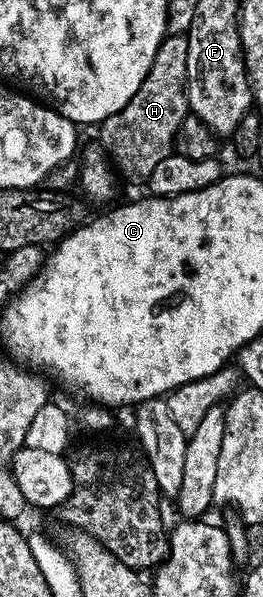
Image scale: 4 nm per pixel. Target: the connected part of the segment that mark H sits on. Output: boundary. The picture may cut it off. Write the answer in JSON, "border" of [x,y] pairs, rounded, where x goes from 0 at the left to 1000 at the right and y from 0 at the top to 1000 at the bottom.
{"border":[[[700,57],[631,60],[624,72],[608,75],[605,85],[593,89],[559,132],[532,142],[532,151],[487,169],[483,179],[452,184],[437,194],[414,196],[380,208],[376,235],[433,268],[433,278],[471,298],[483,295],[506,303],[548,305],[620,266],[654,261],[665,231],[719,191],[715,136],[707,132],[715,84],[719,67]]]}

